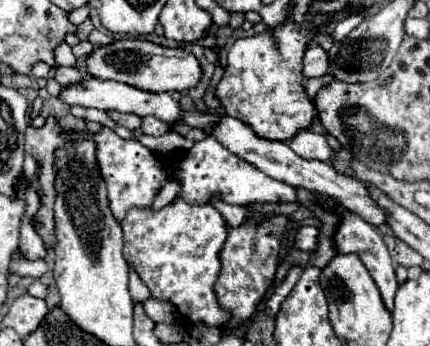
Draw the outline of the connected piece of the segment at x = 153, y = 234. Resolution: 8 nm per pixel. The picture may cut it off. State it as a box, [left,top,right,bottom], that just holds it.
[121,197,231,329]

